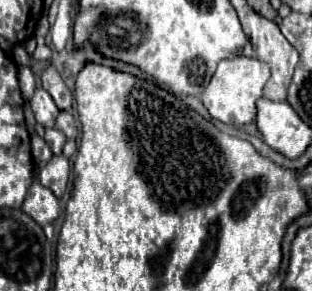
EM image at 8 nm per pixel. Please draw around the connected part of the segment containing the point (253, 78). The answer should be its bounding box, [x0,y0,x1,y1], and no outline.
[201,57,269,125]

